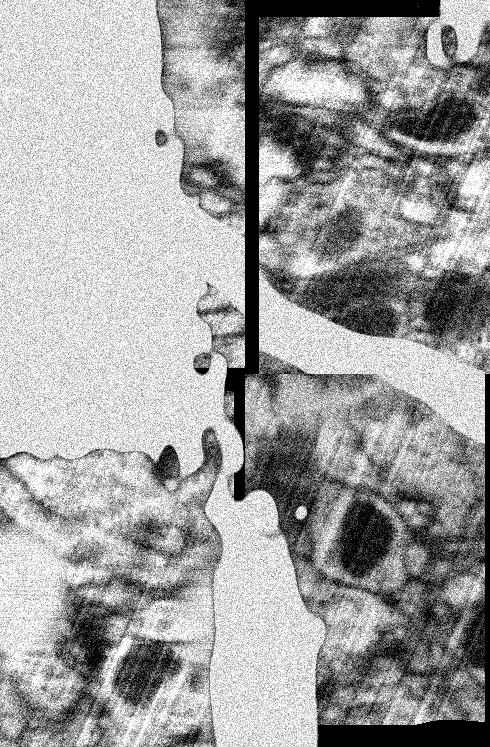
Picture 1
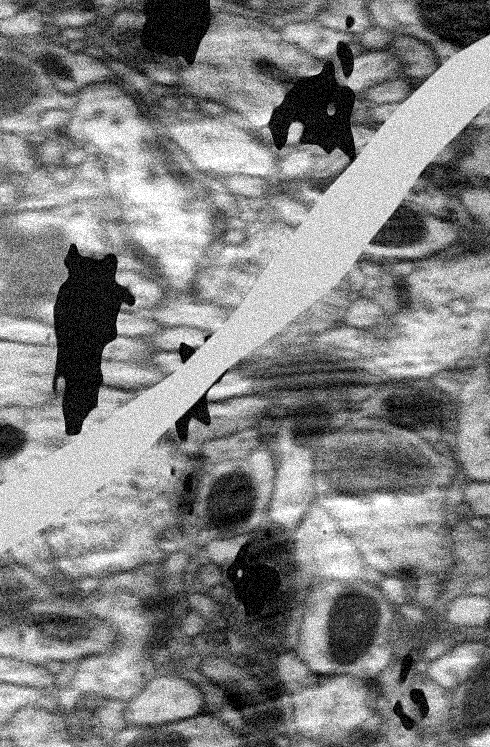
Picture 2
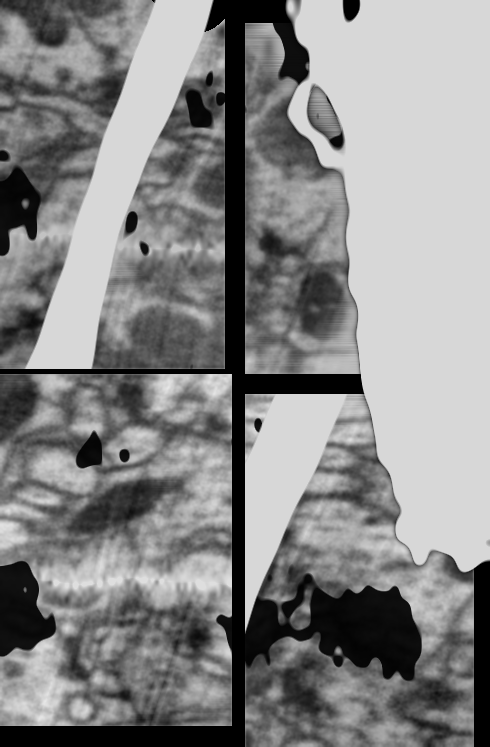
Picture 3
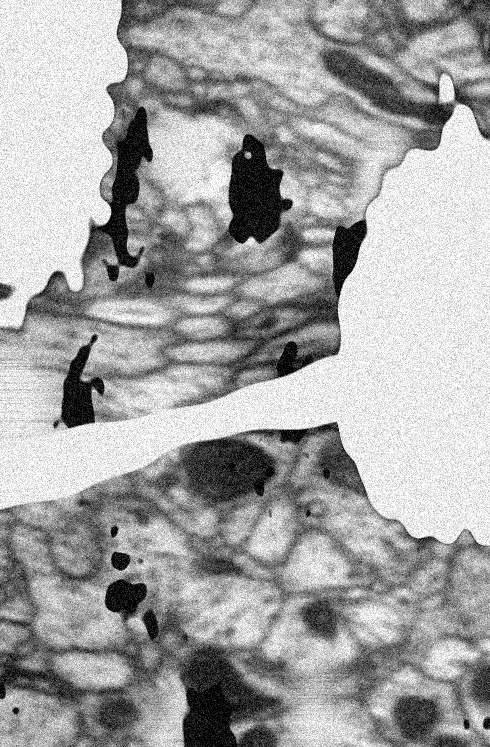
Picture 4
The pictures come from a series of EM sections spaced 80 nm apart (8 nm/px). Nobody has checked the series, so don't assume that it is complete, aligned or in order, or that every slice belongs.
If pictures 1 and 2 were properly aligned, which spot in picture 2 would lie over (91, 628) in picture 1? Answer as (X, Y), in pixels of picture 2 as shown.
(96, 711)

